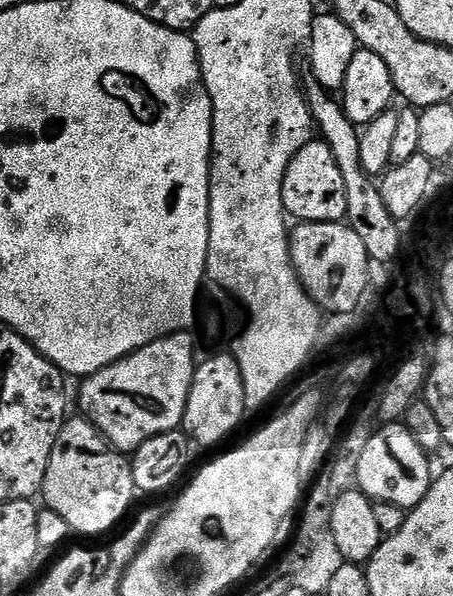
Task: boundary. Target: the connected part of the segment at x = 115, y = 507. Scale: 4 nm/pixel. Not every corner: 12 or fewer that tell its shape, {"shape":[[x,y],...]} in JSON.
{"shape":[[66,418],[41,486],[70,532],[101,535],[133,503],[130,460]]}

